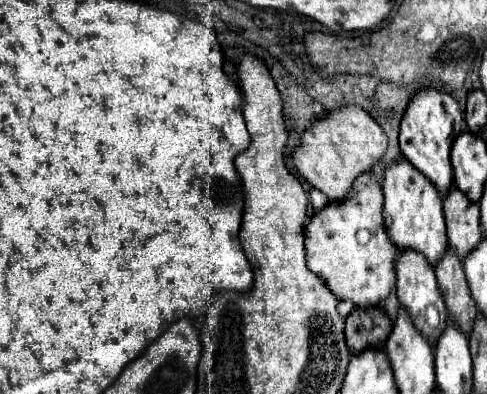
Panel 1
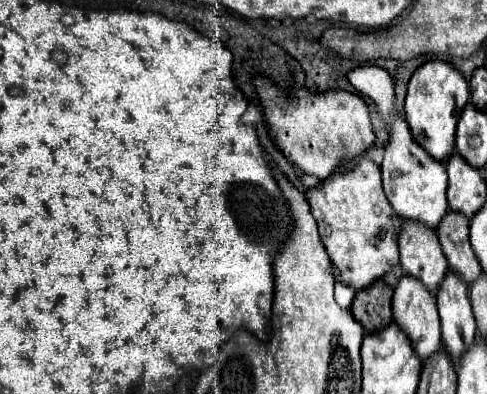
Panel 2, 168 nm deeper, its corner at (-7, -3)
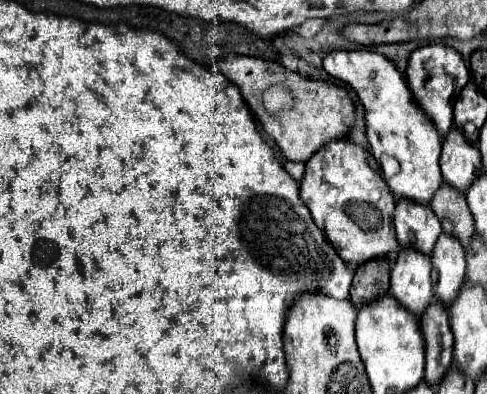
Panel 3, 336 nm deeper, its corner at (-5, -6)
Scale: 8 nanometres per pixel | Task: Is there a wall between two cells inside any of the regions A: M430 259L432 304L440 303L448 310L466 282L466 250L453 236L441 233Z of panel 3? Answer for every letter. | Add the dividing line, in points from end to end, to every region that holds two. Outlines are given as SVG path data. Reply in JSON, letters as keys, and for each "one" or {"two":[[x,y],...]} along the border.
{"A":"one"}

